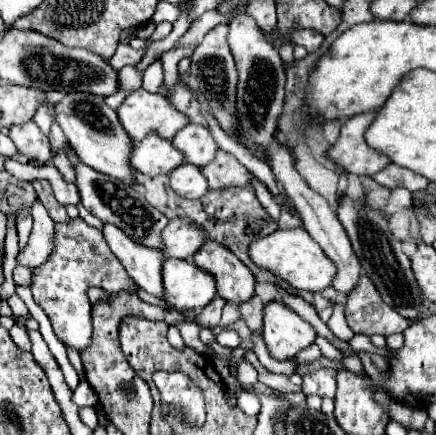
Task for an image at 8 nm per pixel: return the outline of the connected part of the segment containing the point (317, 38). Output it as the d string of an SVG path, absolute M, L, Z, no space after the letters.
M296 30L296 32L292 32L292 42L304 46L308 52L316 52L322 46L324 36L314 30Z

